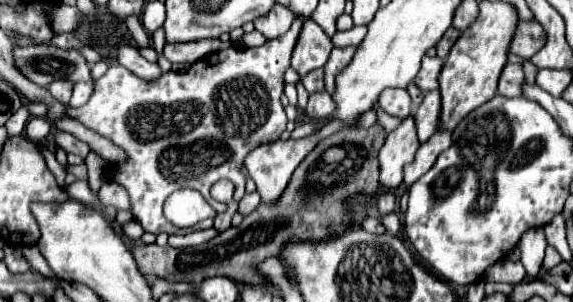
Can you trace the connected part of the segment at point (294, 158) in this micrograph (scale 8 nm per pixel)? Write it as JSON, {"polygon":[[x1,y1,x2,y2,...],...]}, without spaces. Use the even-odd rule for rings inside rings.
{"polygon":[[331,122,327,126,323,126,323,130,319,130,319,134,311,134,311,138,301,138,301,140,275,140,263,146,257,146,251,154,247,154,245,158,245,168,249,170,253,182,257,184,257,192,261,194,261,202,263,204,271,204,277,202,283,196,283,190,287,188,287,182,291,180,291,174,295,172,295,168,301,164,301,160,305,158,305,154,309,154,313,150,313,146,331,134,331,128,343,128,339,126,339,122]]}

